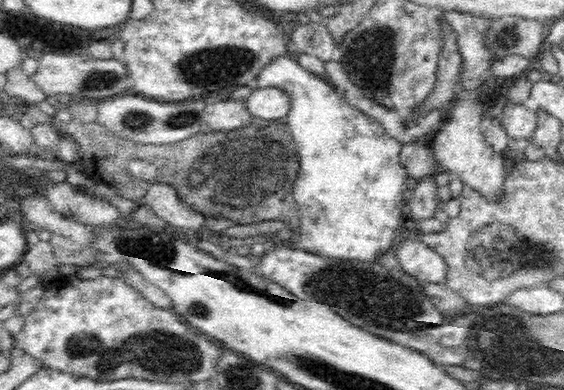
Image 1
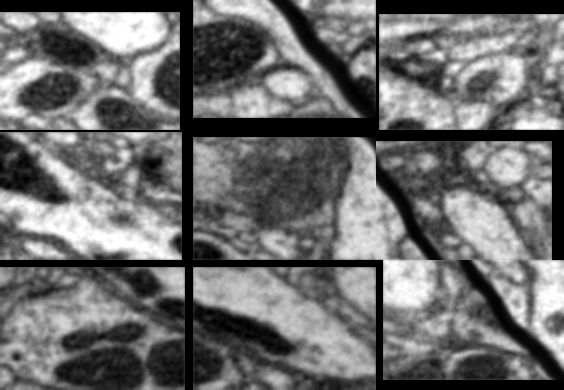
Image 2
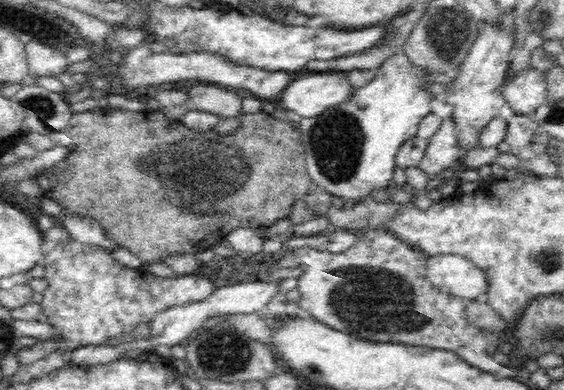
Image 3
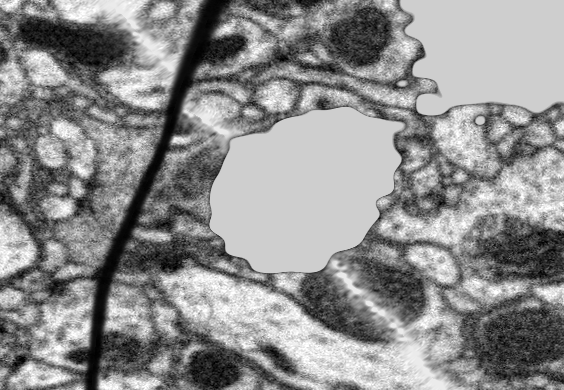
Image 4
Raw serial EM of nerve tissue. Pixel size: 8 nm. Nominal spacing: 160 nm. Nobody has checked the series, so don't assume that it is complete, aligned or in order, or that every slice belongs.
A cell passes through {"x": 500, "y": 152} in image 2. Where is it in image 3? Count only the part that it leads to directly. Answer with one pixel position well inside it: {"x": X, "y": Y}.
{"x": 526, "y": 92}

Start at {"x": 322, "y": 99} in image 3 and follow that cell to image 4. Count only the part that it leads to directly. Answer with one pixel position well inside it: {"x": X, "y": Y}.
{"x": 278, "y": 97}

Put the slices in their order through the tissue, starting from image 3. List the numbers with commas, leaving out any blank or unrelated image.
3, 4, 1, 2

